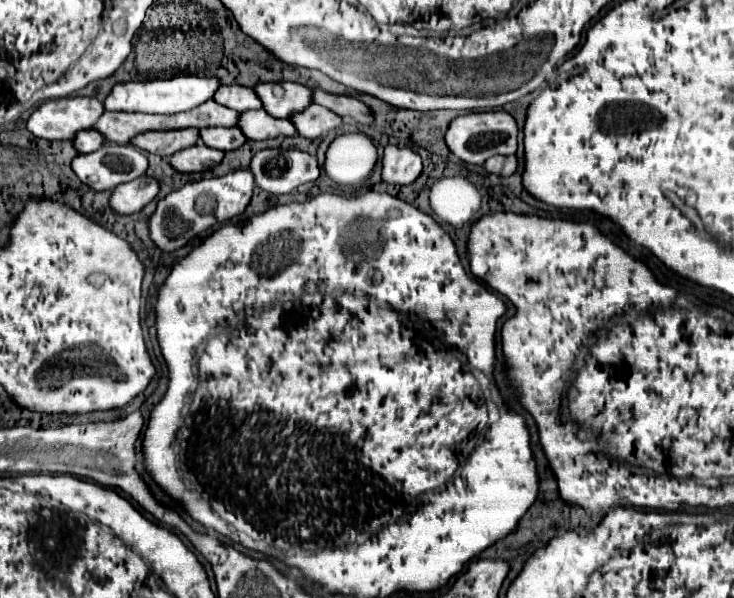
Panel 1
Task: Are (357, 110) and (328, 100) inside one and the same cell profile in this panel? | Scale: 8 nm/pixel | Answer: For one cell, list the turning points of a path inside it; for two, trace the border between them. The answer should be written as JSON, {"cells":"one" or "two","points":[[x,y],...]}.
{"cells":"one","points":[[343,107]]}

